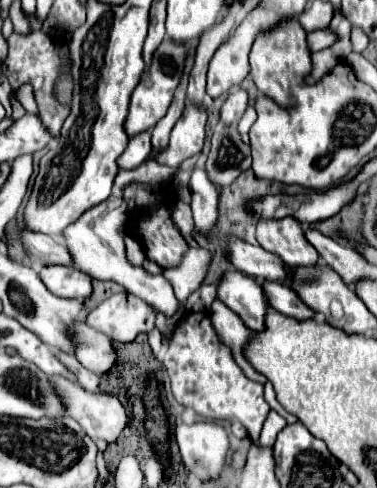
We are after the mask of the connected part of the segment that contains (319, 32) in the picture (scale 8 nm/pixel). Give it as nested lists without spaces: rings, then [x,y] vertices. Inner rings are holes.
[[[327,26],[327,28],[317,28],[313,32],[307,32],[307,40],[309,40],[309,50],[319,52],[319,50],[331,48],[339,38],[337,38],[335,30],[331,26]]]

